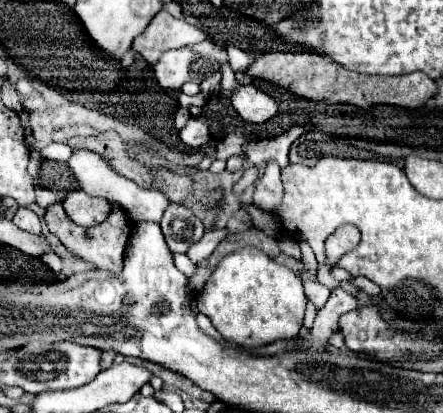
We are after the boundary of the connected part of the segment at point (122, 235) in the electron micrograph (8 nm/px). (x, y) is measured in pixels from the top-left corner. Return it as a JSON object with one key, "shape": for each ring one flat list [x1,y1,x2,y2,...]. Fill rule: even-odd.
{"shape":[[59,203,47,207,45,221,47,221,49,231,71,251,73,257,83,259,85,263,91,263,95,269,121,273,121,269,123,269,123,255,125,255,125,247,127,247,129,235,133,231,133,223,131,223,131,219,127,217,125,209,119,203,111,203,111,207,113,209,111,209,109,217,101,225,95,225,95,227,79,227,77,223,73,223,67,217,67,213,63,211,63,207]]}

